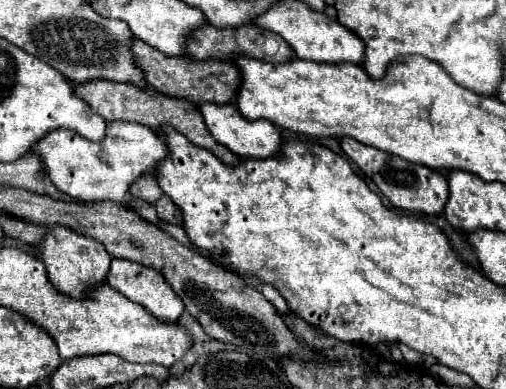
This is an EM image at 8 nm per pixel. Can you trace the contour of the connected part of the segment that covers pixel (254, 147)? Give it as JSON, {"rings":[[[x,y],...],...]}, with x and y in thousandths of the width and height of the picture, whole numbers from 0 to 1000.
{"rings":[[[397,267],[393,272],[401,303],[405,303],[405,319],[413,329],[413,339],[421,344],[421,355],[449,375],[457,391],[464,391],[468,401],[476,406],[540,406],[555,391],[559,380],[559,350],[555,339],[536,319],[536,314],[524,314],[524,308],[508,308],[508,314],[492,314],[488,303],[480,303],[468,283],[464,267],[453,267],[453,272],[429,272],[429,267]]]}

